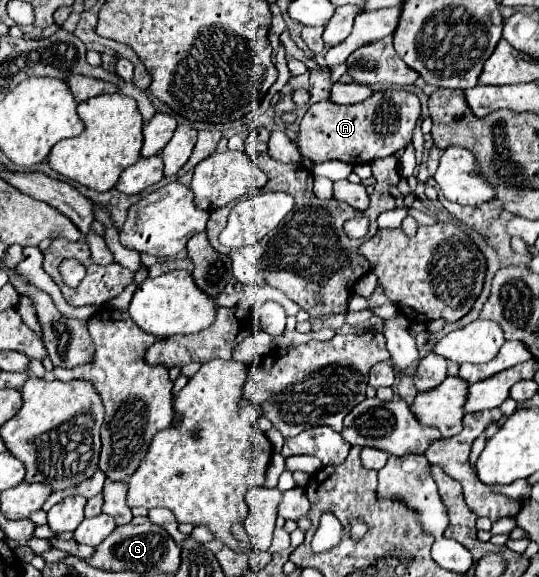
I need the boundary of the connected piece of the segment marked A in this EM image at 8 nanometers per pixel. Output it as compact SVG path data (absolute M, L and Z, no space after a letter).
M407 90L373 92L363 102L343 106L333 104L331 100L323 100L311 104L305 112L295 144L297 150L313 162L341 160L353 166L369 164L377 158L387 158L403 150L413 138L413 130L419 116L421 102L413 92Z

